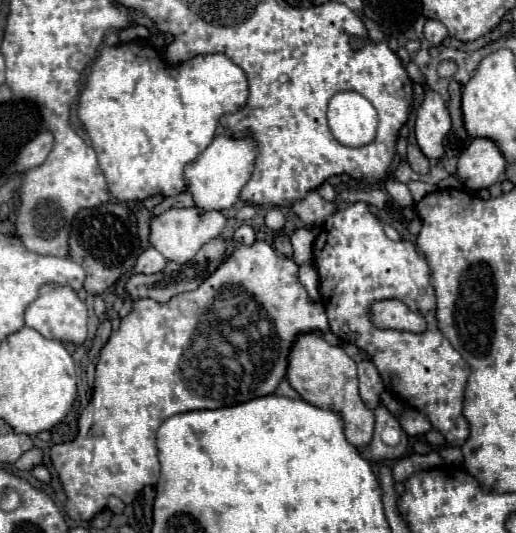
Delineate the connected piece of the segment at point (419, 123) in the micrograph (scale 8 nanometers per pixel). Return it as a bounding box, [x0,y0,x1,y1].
[415,91,451,159]

